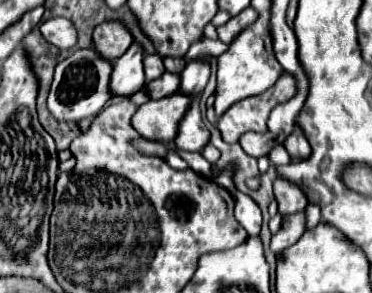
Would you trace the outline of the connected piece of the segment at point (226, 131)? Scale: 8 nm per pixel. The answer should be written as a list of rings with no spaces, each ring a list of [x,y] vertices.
[[[284,72],[282,78],[278,80],[278,84],[274,84],[264,94],[236,102],[218,120],[222,140],[228,144],[234,144],[234,142],[238,142],[238,138],[244,132],[250,132],[250,130],[266,132],[268,114],[272,112],[272,108],[286,102],[288,98],[292,98],[294,92],[296,92],[296,80],[288,72]]]

